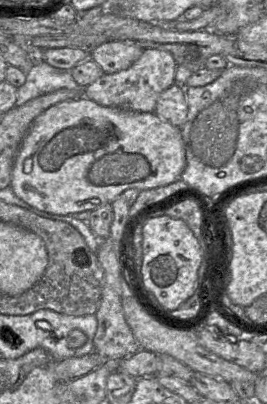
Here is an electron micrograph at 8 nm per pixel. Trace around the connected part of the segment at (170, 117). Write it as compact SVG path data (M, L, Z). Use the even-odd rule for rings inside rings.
M173 84L158 97L155 114L175 127L181 128L187 121L188 104L184 85Z

